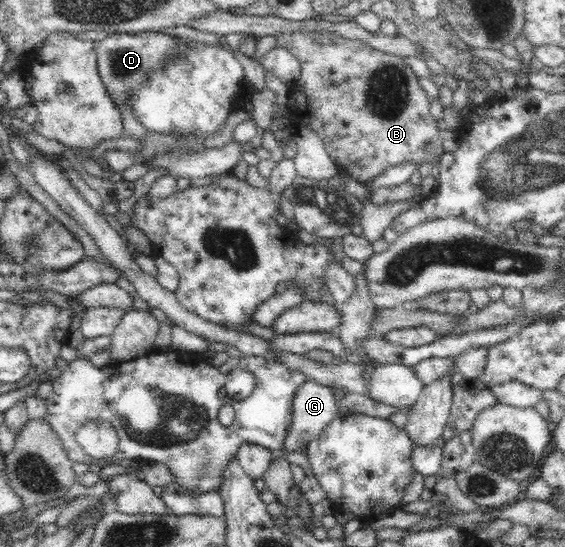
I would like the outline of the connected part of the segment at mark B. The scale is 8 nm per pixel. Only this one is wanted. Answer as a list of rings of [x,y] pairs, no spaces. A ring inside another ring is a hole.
[[[286,32],[286,34],[276,34],[278,39],[278,47],[284,47],[295,56],[301,65],[299,70],[300,74],[297,78],[297,83],[304,96],[308,98],[308,114],[297,122],[299,125],[310,125],[314,131],[320,134],[322,141],[324,141],[324,147],[326,152],[332,160],[335,162],[338,171],[348,173],[356,179],[357,182],[368,182],[372,180],[374,176],[382,174],[382,171],[386,170],[390,166],[398,166],[398,164],[406,164],[411,162],[416,164],[416,168],[422,164],[436,164],[441,159],[441,156],[445,153],[444,147],[442,147],[442,139],[440,139],[440,129],[438,129],[437,122],[430,115],[430,97],[424,91],[424,88],[418,83],[418,76],[414,73],[414,70],[410,68],[410,64],[406,63],[404,59],[384,54],[370,48],[367,44],[360,42],[359,40],[350,40],[349,38],[342,38],[339,34],[332,34],[331,32]]]

